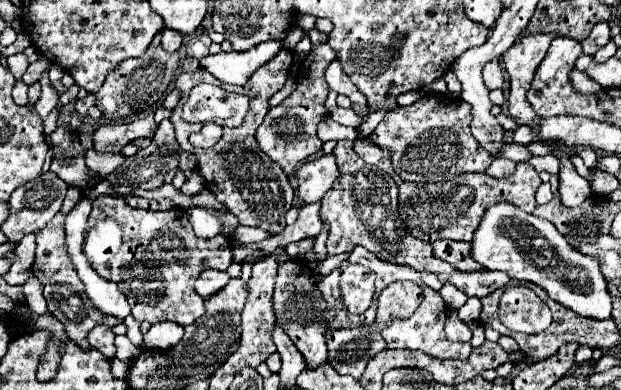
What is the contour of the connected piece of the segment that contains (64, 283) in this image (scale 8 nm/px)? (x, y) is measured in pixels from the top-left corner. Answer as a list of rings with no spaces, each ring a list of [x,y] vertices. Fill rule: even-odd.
[[[69,187],[67,197],[65,197],[63,207],[59,209],[57,217],[53,217],[53,221],[49,221],[49,225],[45,225],[45,229],[35,233],[35,237],[37,237],[37,253],[35,253],[35,263],[33,263],[33,275],[43,283],[43,297],[47,299],[47,307],[51,311],[51,315],[63,323],[67,337],[71,337],[83,349],[89,349],[87,333],[95,325],[105,323],[105,325],[113,327],[113,325],[117,325],[121,321],[117,321],[117,317],[113,317],[113,315],[105,315],[99,309],[93,309],[93,303],[89,301],[89,297],[85,297],[85,287],[83,287],[81,279],[77,277],[77,273],[73,271],[73,265],[69,261],[69,255],[67,255],[67,249],[65,249],[63,221],[65,221],[67,213],[73,209],[73,205],[79,199],[81,199],[81,189]]]

